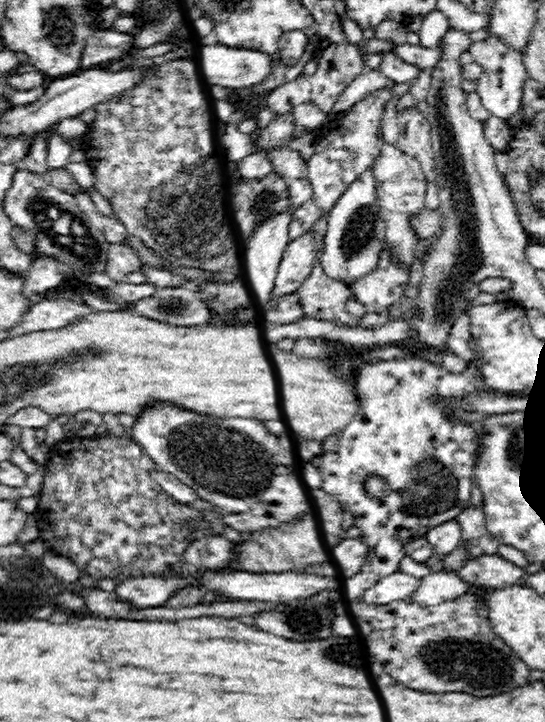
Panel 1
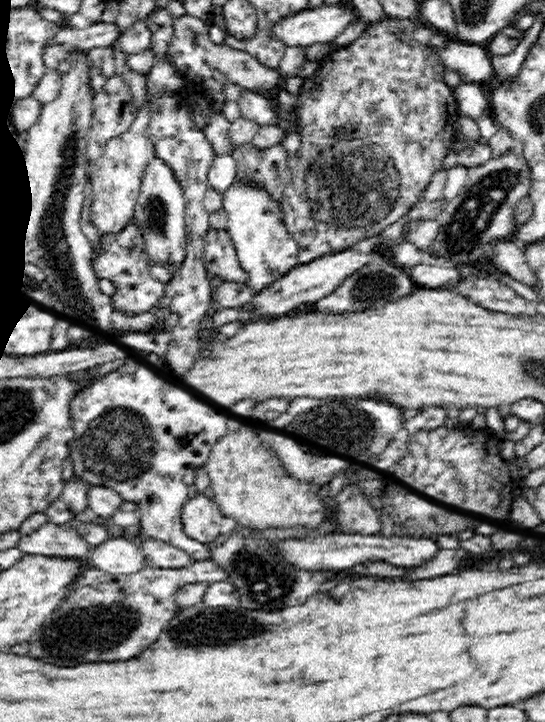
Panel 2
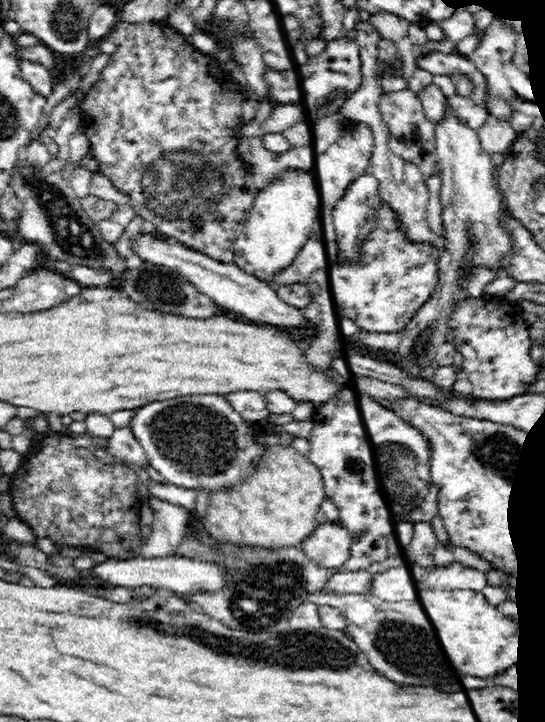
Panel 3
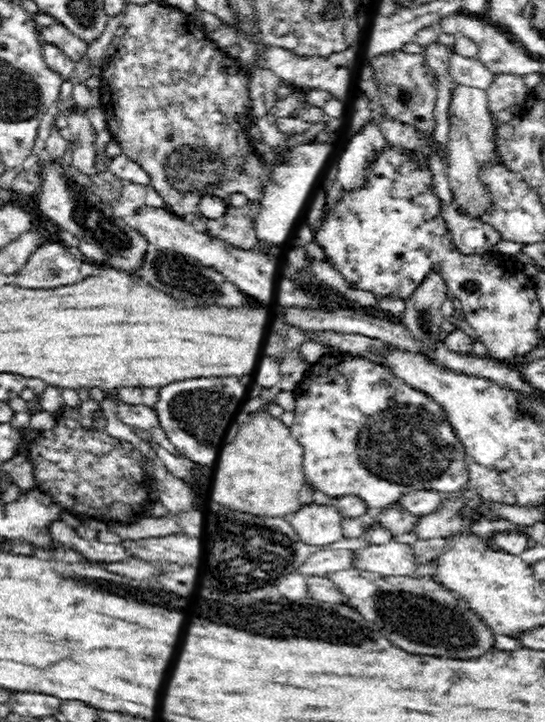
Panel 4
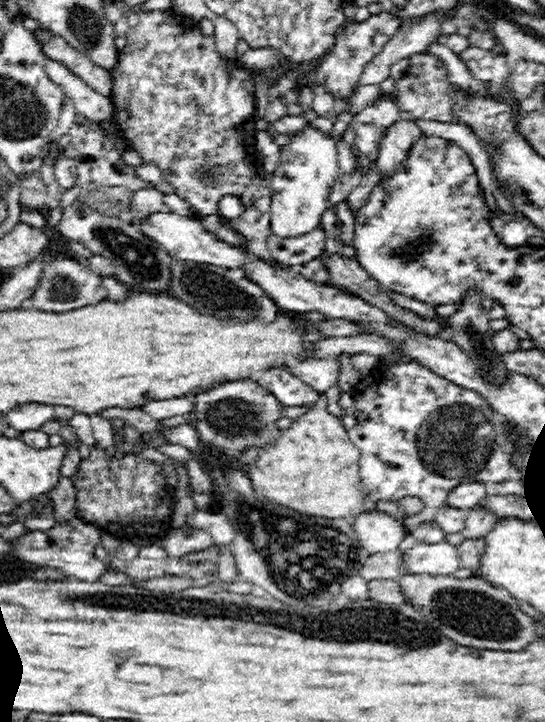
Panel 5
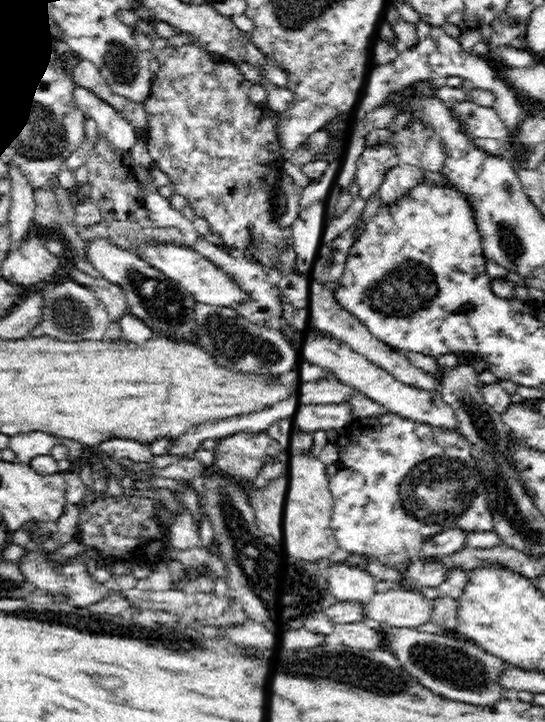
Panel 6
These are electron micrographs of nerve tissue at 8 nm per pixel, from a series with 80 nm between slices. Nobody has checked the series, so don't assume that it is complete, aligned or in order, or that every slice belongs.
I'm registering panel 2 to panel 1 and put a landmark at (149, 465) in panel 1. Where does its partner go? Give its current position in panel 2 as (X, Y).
(397, 449)

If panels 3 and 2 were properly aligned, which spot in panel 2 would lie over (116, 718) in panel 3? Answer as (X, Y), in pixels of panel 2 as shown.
(397, 703)

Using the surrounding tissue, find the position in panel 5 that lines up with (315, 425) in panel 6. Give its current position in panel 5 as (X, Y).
(334, 380)

